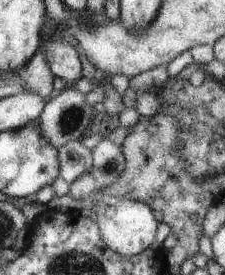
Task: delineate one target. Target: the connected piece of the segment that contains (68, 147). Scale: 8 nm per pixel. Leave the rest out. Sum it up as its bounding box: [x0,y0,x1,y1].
[58,140,92,184]

